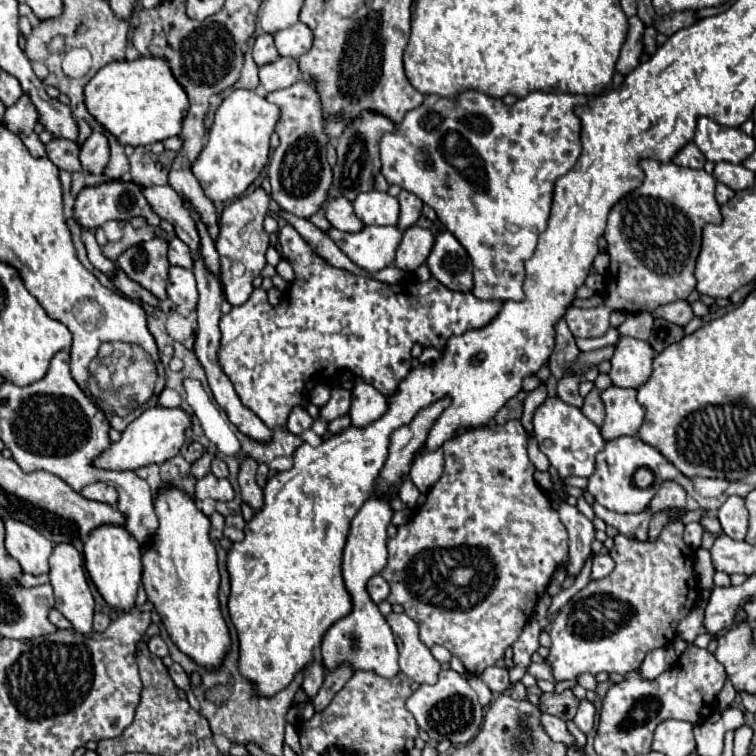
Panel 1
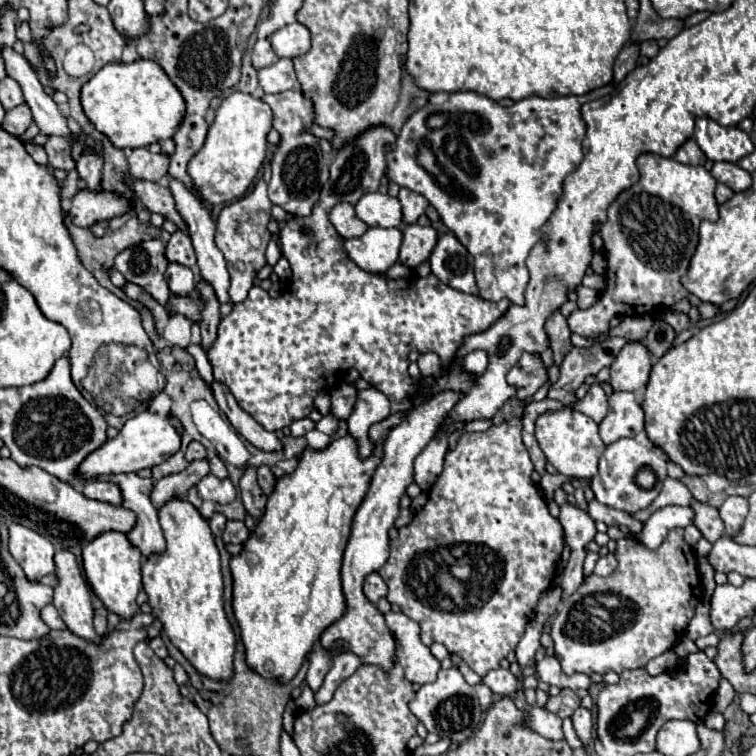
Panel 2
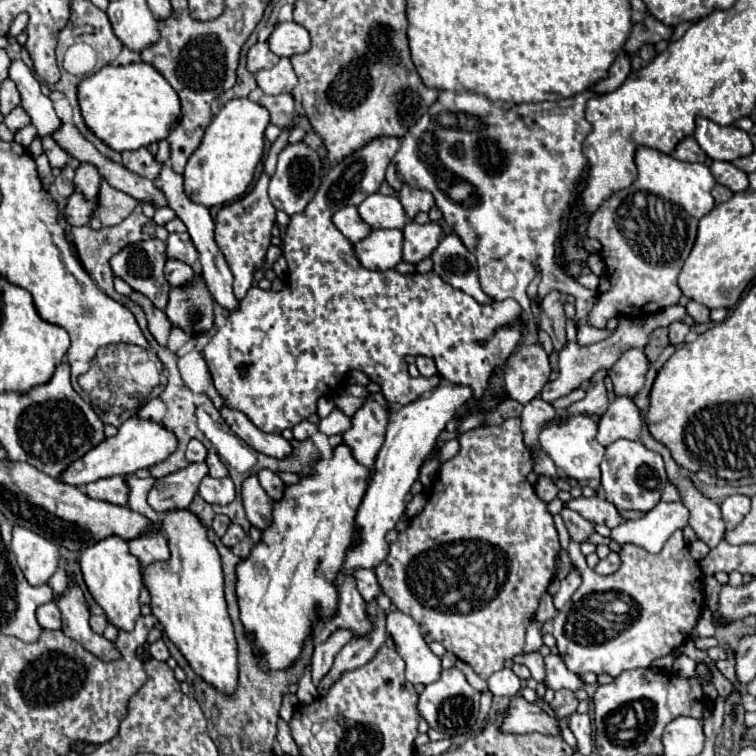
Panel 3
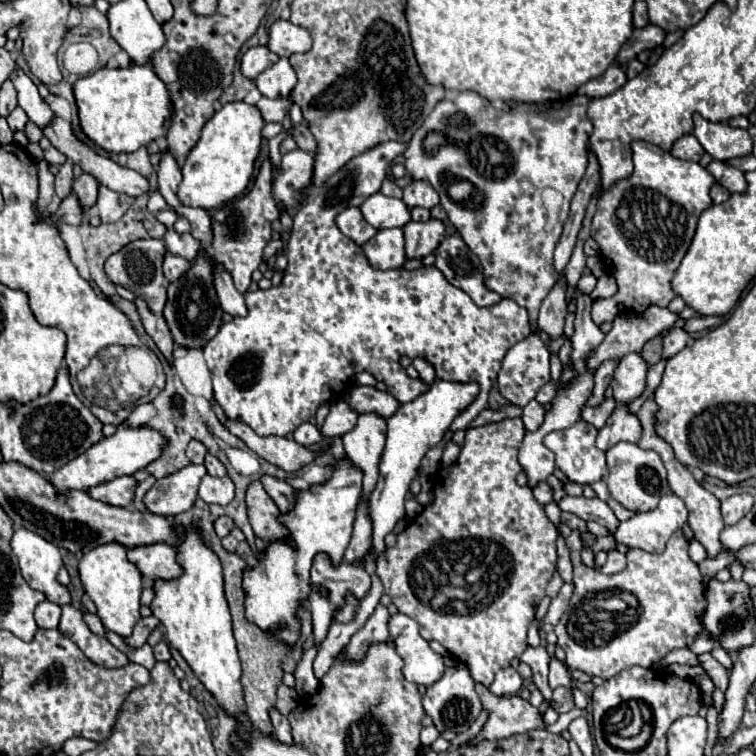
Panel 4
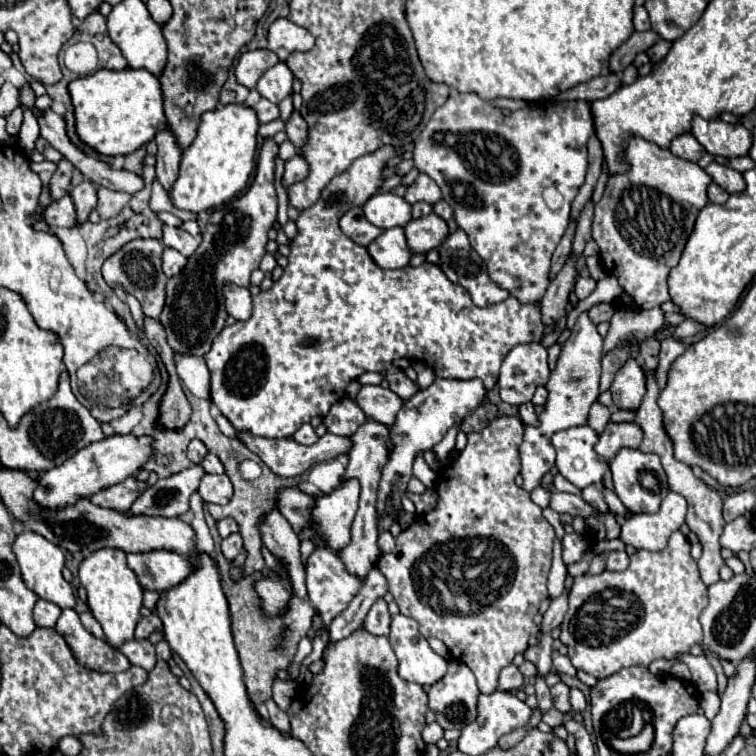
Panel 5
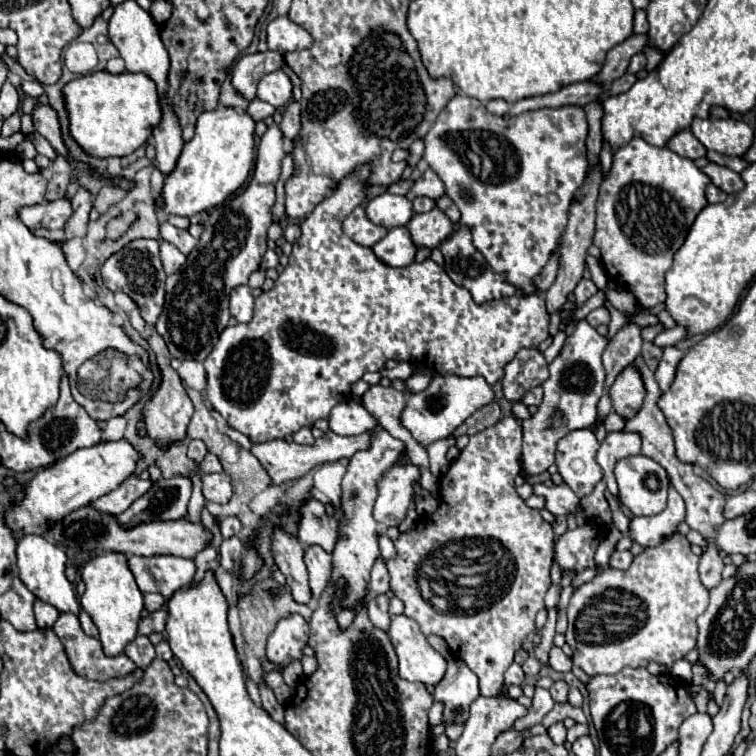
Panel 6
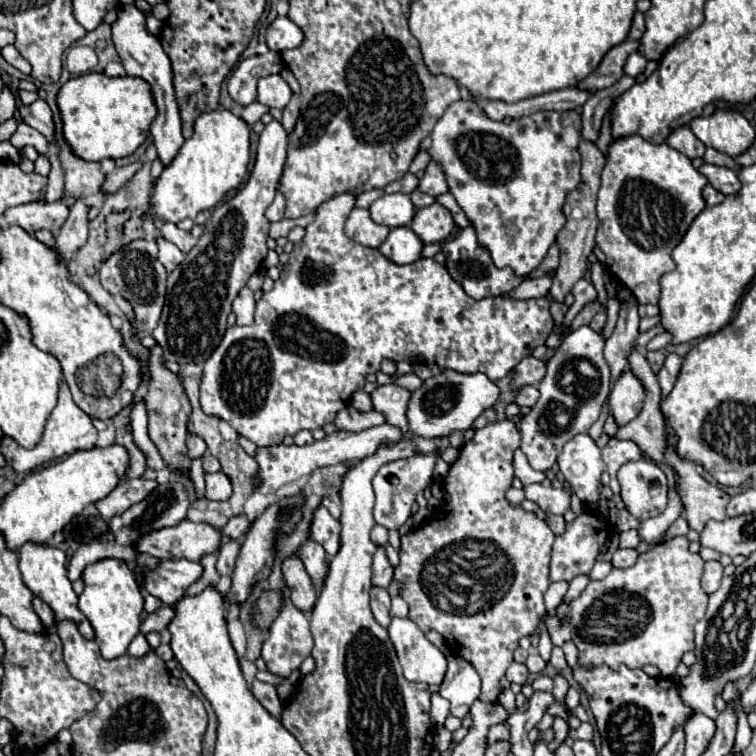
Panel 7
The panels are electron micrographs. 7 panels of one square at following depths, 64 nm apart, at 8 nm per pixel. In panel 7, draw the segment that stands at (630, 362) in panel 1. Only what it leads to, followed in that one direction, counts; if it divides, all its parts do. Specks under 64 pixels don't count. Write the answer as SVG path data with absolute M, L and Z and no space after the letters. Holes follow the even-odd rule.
M626 370L612 386L608 398L608 406L616 424L624 426L630 420L634 420L642 410L642 402L644 402L644 388L640 380L636 380L636 376L632 376L632 372Z

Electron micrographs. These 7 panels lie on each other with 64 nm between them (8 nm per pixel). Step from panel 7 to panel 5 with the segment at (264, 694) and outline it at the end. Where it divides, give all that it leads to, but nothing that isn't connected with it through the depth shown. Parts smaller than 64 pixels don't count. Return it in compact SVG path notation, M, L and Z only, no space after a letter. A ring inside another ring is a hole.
M272 698L266 700L266 708L268 708L268 714L270 714L272 726L276 726L276 728L278 728L280 732L284 732L284 734L290 734L290 722L288 722L286 712L280 710Z

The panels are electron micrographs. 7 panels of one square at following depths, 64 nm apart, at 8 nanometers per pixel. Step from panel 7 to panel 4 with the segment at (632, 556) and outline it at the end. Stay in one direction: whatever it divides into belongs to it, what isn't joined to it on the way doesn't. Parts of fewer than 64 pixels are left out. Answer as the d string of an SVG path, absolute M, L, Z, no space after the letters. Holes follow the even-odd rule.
M612 550L612 552L608 552L608 560L606 560L606 564L602 566L600 572L616 574L616 572L620 572L624 568L626 568L626 556L622 552L618 552L618 550Z

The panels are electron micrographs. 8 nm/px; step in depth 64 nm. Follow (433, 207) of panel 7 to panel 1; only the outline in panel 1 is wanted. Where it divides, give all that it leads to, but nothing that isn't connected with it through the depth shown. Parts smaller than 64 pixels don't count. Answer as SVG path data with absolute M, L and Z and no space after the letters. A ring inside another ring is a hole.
M420 226L406 228L402 242L398 246L398 252L396 252L394 264L408 272L416 270L420 264L426 262L430 250L432 250L432 244L434 244L434 234L430 230L420 228Z

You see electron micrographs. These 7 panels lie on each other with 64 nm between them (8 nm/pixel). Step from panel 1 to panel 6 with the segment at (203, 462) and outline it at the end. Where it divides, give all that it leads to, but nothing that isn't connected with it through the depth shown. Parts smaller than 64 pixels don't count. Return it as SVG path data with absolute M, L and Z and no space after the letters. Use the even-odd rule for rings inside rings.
M176 476L170 480L154 482L154 486L140 496L128 510L116 516L118 524L122 528L134 528L144 522L152 520L180 520L186 516L188 500L192 494L192 482L190 478Z

